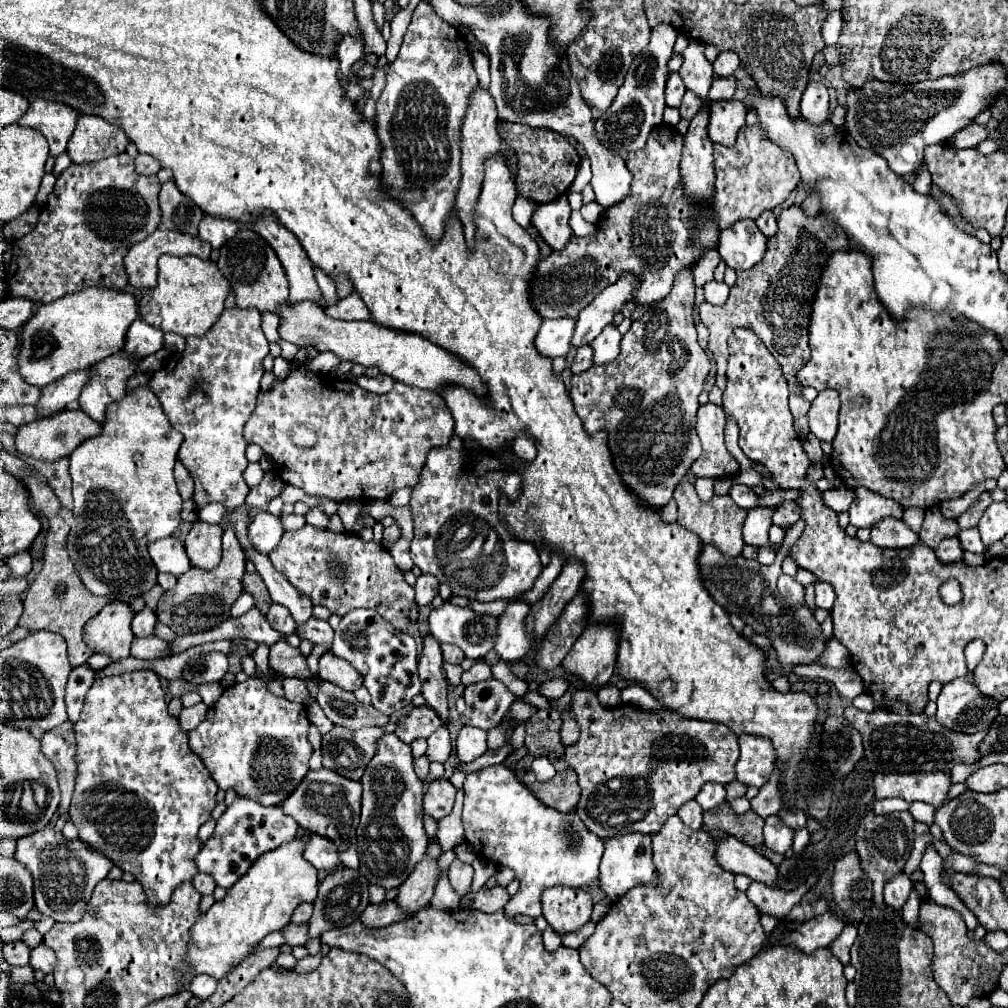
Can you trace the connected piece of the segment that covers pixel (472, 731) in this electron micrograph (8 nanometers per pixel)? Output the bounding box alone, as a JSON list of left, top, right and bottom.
[456,726,486,764]

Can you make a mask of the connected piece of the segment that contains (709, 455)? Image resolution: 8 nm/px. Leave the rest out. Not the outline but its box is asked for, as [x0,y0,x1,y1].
[692,402,738,478]

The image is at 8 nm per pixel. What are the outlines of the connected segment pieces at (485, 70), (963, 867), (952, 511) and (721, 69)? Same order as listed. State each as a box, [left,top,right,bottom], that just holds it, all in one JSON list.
[[472,51,490,89],[944,852,976,872],[938,480,996,518],[714,52,740,76]]

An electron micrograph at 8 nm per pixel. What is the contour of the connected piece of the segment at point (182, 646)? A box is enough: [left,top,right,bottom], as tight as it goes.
[174,606,284,652]

